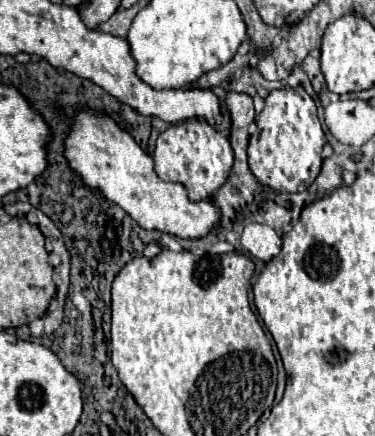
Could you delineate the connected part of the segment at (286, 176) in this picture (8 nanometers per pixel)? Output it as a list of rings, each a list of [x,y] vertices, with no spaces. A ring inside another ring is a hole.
[[[303,86],[273,90],[265,98],[265,108],[255,124],[259,138],[255,145],[249,144],[247,148],[248,165],[253,176],[261,184],[279,192],[307,190],[321,172],[321,148],[325,144],[313,98],[303,90]]]

